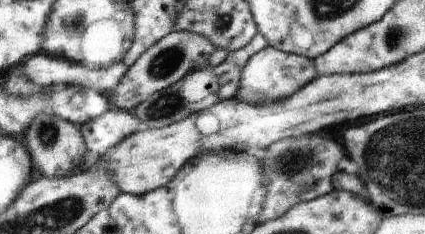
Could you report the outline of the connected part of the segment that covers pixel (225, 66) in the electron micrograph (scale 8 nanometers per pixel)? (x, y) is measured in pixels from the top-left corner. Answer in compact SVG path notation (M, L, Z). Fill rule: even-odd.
M257 31L256 35L243 48L228 52L224 61L212 68L221 83L219 94L222 100L229 100L235 97L246 62L252 55L263 50L268 45L269 43L264 35Z

